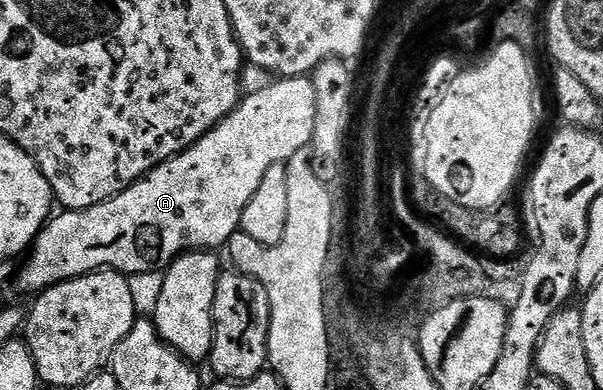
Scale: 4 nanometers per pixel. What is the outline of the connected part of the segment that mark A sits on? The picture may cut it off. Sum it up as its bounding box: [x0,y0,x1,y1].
[18,77,316,296]

